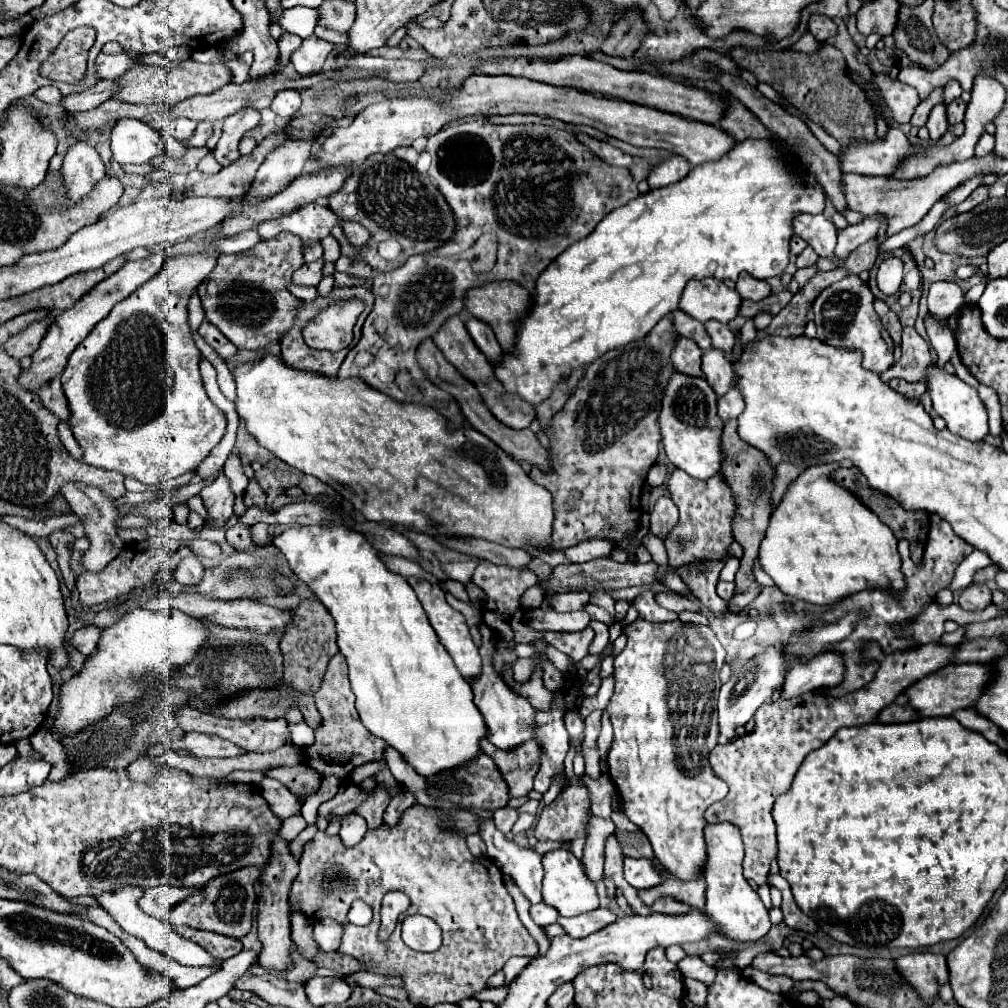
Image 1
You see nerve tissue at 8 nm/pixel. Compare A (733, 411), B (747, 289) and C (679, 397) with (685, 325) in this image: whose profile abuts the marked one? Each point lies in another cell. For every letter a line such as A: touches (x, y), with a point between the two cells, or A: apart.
A: apart
B: apart
C: apart

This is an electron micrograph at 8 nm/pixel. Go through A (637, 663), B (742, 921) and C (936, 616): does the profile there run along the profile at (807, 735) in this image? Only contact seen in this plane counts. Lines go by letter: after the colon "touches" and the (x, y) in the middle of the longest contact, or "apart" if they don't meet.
A: touches (716, 778)
B: touches (740, 840)
C: touches (929, 642)

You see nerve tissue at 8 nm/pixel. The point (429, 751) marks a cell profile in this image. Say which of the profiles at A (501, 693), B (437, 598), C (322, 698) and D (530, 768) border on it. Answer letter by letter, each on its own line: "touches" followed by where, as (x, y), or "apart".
A: touches (479, 710)
B: touches (436, 633)
C: touches (354, 701)
D: touches (480, 744)

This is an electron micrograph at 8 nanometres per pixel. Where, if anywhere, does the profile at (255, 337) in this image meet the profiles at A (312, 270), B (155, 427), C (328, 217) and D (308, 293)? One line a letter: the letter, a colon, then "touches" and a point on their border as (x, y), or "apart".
A: touches (295, 272)
B: touches (208, 273)
C: touches (285, 231)
D: touches (292, 293)

